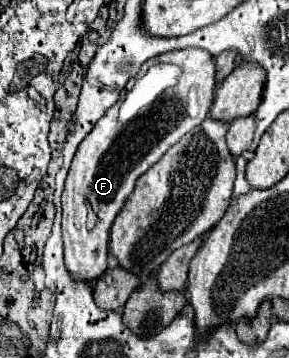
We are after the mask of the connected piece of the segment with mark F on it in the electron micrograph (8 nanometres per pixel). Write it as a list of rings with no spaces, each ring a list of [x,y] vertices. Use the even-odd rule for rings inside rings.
[[[188,47],[188,49],[180,49],[180,51],[172,51],[172,53],[164,53],[164,55],[158,55],[150,61],[146,61],[140,69],[138,75],[144,75],[148,71],[150,65],[160,65],[160,63],[170,63],[170,65],[178,65],[184,73],[178,81],[178,85],[166,89],[158,99],[156,103],[150,107],[148,113],[144,115],[138,115],[134,117],[132,121],[128,123],[120,123],[118,119],[118,109],[120,109],[120,103],[124,99],[124,93],[120,97],[120,101],[112,107],[112,111],[108,111],[96,125],[94,129],[88,133],[88,137],[80,143],[76,155],[74,155],[74,161],[72,161],[72,167],[68,171],[68,177],[66,177],[66,187],[64,187],[64,193],[62,193],[62,235],[64,235],[64,261],[66,261],[66,267],[68,271],[72,273],[74,279],[80,279],[80,281],[96,281],[98,277],[104,275],[106,271],[106,257],[108,257],[108,237],[110,237],[110,227],[118,215],[118,211],[122,209],[124,201],[128,199],[128,195],[132,193],[134,189],[134,183],[136,179],[146,173],[174,143],[178,143],[188,131],[192,131],[194,127],[198,127],[210,107],[212,107],[212,101],[214,101],[214,95],[216,95],[216,65],[214,65],[214,57],[208,55],[208,51],[204,49],[198,49],[198,47]],[[86,203],[90,203],[92,211],[96,213],[98,217],[98,223],[94,229],[88,229],[86,227],[86,215],[88,215],[88,209],[86,209]]]

